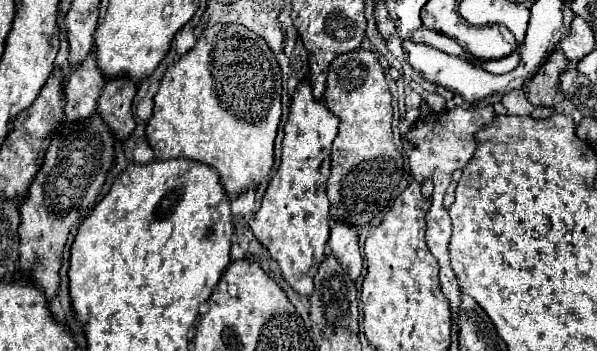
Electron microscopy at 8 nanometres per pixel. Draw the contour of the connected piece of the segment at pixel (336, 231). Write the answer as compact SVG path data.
M332 222L330 228L330 250L334 256L338 256L342 268L356 280L362 270L362 256L358 246L358 230L348 222Z

